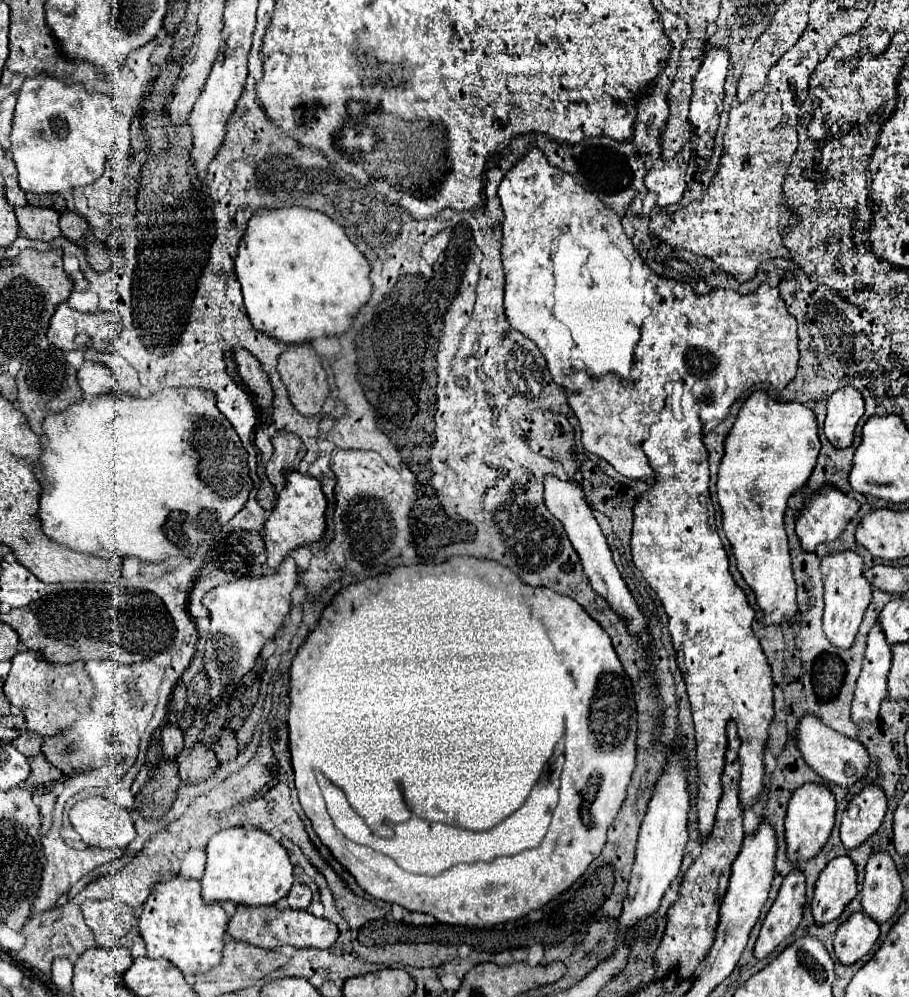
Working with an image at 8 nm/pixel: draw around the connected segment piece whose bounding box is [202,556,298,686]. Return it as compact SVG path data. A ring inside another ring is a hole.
M288 556L272 576L242 578L240 582L220 584L204 596L204 606L210 610L210 636L206 640L206 676L222 686L240 684L246 672L252 670L264 644L274 638L290 612L290 594L298 584L298 570Z

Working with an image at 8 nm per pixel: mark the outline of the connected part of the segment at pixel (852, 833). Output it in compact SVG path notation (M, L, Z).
M878 784L864 786L850 800L840 824L840 838L846 850L860 846L880 828L886 808L886 794Z

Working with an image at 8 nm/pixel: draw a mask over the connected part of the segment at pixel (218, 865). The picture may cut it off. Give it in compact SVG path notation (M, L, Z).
M228 828L214 834L206 848L206 872L202 876L204 902L234 902L248 906L272 906L284 898L292 884L292 864L284 846L262 830Z

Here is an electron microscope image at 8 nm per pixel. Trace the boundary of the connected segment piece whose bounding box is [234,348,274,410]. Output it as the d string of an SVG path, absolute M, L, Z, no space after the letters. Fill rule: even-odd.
M234 348L234 358L238 362L238 374L244 380L244 384L252 390L256 404L262 410L272 410L272 400L274 400L274 392L272 392L272 384L268 374L262 370L260 362L248 354L242 348Z

